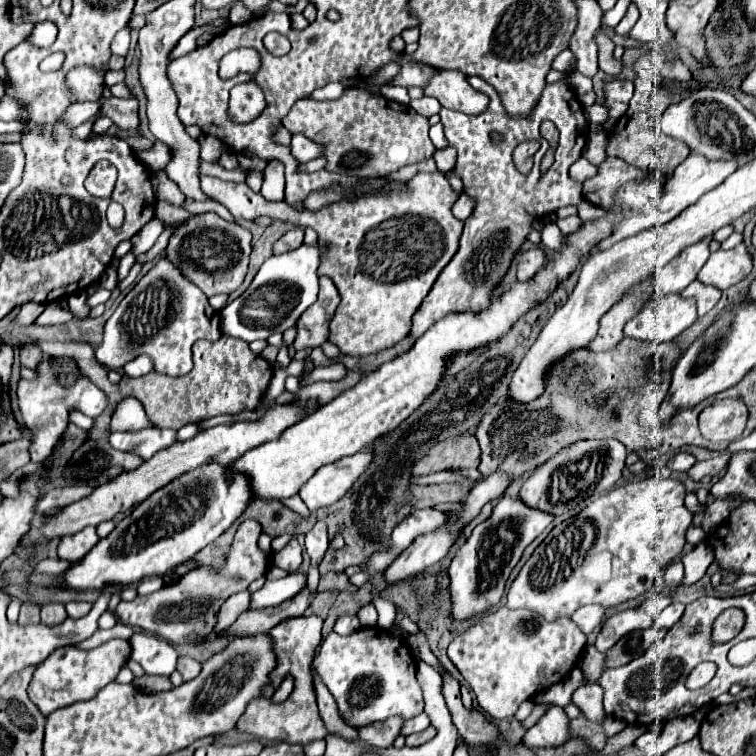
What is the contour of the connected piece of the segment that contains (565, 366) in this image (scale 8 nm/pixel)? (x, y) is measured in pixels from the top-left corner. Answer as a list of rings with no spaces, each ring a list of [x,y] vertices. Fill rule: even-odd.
[[[624,337],[618,347],[606,353],[590,353],[588,349],[570,353],[566,361],[550,369],[548,389],[542,397],[538,397],[538,401],[524,405],[502,397],[482,417],[476,427],[476,439],[482,449],[482,463],[478,471],[482,477],[488,477],[496,471],[518,477],[550,459],[550,455],[562,447],[568,447],[580,439],[616,439],[624,443],[628,451],[656,449],[660,445],[664,445],[664,451],[676,451],[682,445],[698,445],[720,451],[722,447],[718,443],[706,441],[698,431],[698,415],[710,401],[684,411],[668,427],[656,425],[646,429],[636,423],[638,411],[644,407],[656,407],[666,397],[676,355],[678,347],[674,341],[646,343],[630,337]],[[602,391],[612,391],[614,395],[604,405],[594,405],[594,395]]]

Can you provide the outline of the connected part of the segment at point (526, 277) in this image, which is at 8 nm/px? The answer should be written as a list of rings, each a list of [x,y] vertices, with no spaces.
[[[534,247],[534,249],[528,249],[524,253],[520,253],[516,257],[516,267],[518,267],[518,279],[520,281],[530,281],[534,279],[534,275],[542,269],[546,269],[546,263],[548,263],[548,255],[540,249],[540,247]]]

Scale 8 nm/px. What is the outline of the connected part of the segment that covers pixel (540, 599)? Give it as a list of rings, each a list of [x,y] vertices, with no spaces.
[[[650,477],[598,497],[576,517],[556,525],[536,547],[508,589],[508,607],[530,609],[540,613],[546,621],[554,621],[558,617],[572,617],[574,611],[590,603],[614,607],[644,595],[652,585],[663,586],[664,572],[680,557],[686,545],[686,531],[692,523],[692,513],[684,505],[684,495],[686,489],[680,481]]]

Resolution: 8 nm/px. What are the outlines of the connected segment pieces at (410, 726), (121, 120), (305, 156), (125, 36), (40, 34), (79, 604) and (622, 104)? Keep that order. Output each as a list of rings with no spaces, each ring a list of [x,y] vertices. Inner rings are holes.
[[[426,713],[422,715],[416,715],[412,717],[410,721],[406,721],[404,729],[402,729],[402,735],[410,735],[410,733],[418,733],[418,731],[424,731],[426,727],[430,727],[430,717]]]
[[[108,99],[102,105],[100,115],[108,115],[120,129],[138,133],[140,117],[138,117],[138,101],[134,99]]]
[[[296,133],[296,135],[292,135],[290,149],[294,151],[294,157],[298,157],[298,161],[306,163],[306,161],[310,161],[310,159],[322,157],[324,145],[316,143],[316,141],[310,141],[310,139],[306,139],[304,135]]]
[[[126,27],[126,29],[122,29],[122,31],[116,33],[114,45],[112,45],[112,53],[126,57],[128,47],[130,47],[130,27]]]
[[[42,21],[34,25],[26,41],[30,41],[36,47],[50,47],[56,41],[56,35],[58,35],[58,27],[52,21]]]
[[[72,601],[72,603],[66,605],[66,611],[68,611],[68,617],[80,619],[80,617],[84,617],[90,611],[90,603],[86,603],[86,601]]]
[[[612,81],[606,85],[606,107],[610,109],[610,117],[618,119],[626,113],[628,103],[632,99],[634,85],[632,81]]]

